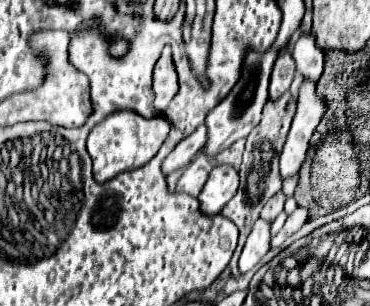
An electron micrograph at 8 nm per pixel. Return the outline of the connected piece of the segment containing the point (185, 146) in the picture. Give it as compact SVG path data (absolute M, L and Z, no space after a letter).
M202 123L190 137L182 139L182 141L174 147L174 151L172 151L172 153L164 159L164 163L162 163L164 175L168 175L168 173L172 173L172 171L176 171L176 169L180 169L180 167L184 167L184 165L188 165L188 163L196 157L196 153L206 145L206 133L208 133L208 129L206 129L206 125Z

